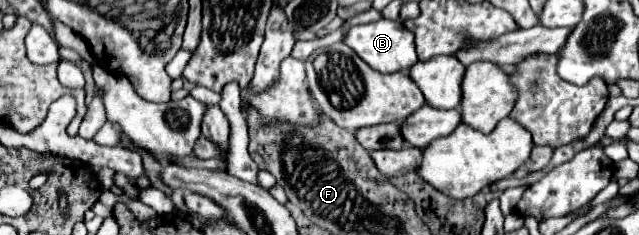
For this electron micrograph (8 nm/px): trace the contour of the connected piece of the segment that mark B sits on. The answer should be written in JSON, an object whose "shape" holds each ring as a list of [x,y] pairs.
{"shape":[[[377,20],[371,24],[363,26],[353,26],[345,38],[345,44],[357,52],[359,58],[363,58],[373,70],[383,72],[383,74],[393,74],[393,72],[409,72],[413,64],[417,64],[417,54],[415,54],[415,42],[413,42],[413,32],[407,30],[399,20]]]}

